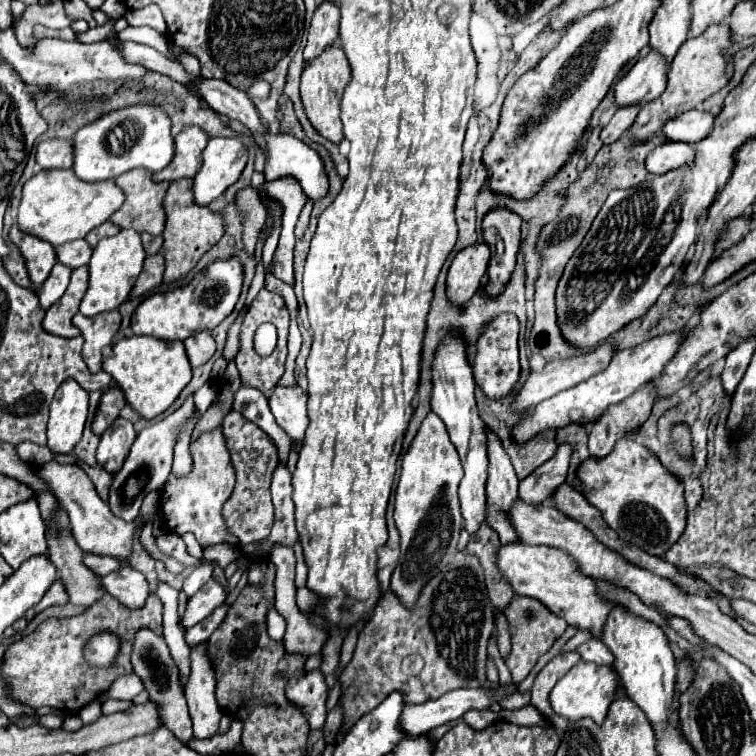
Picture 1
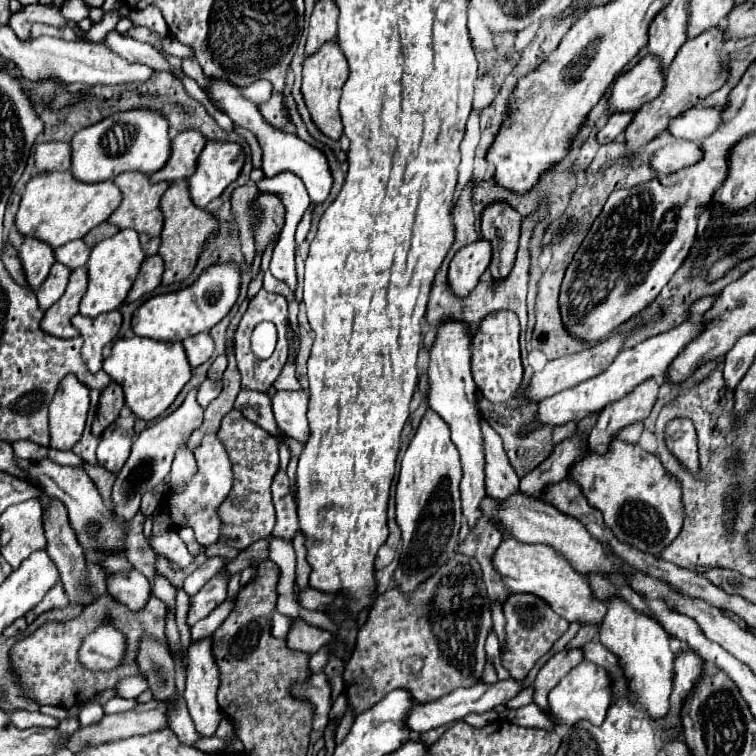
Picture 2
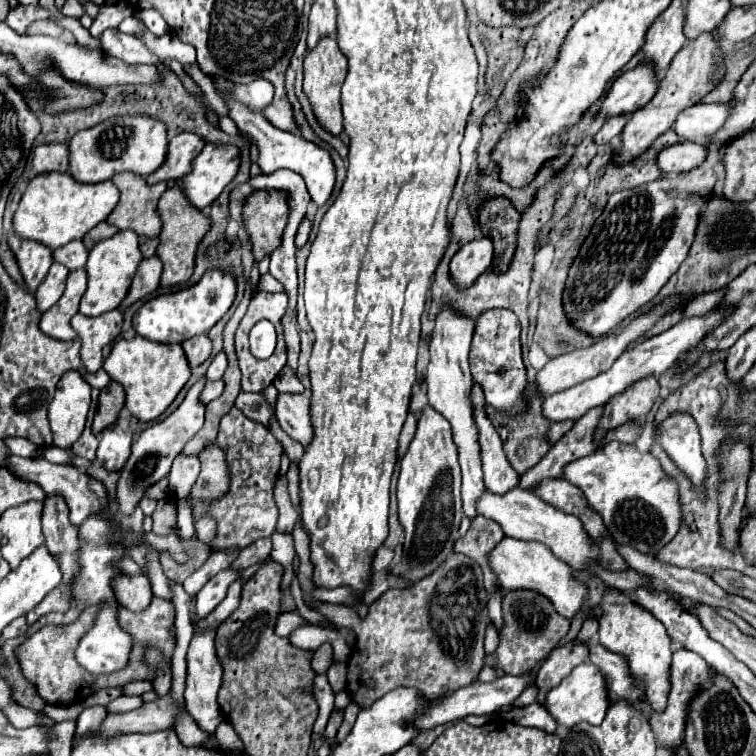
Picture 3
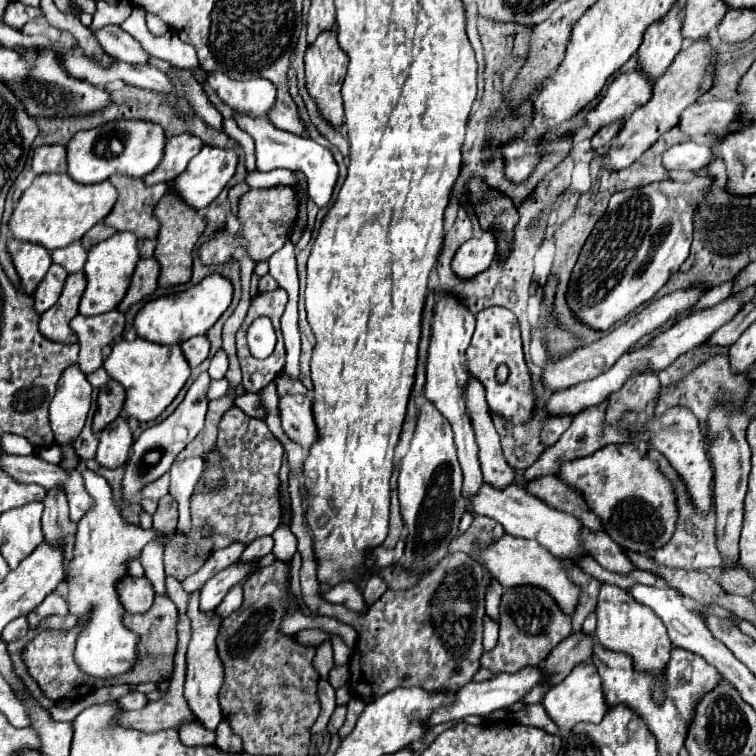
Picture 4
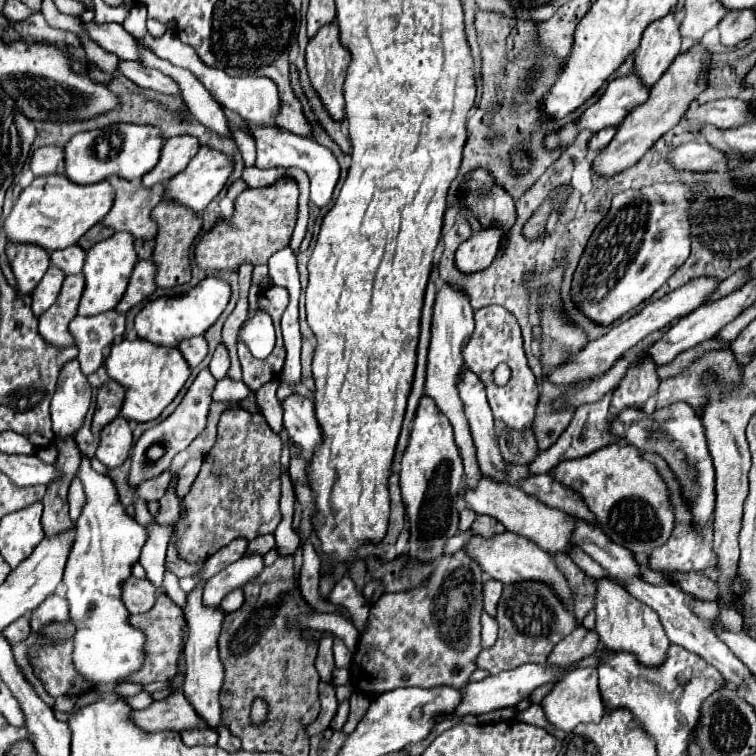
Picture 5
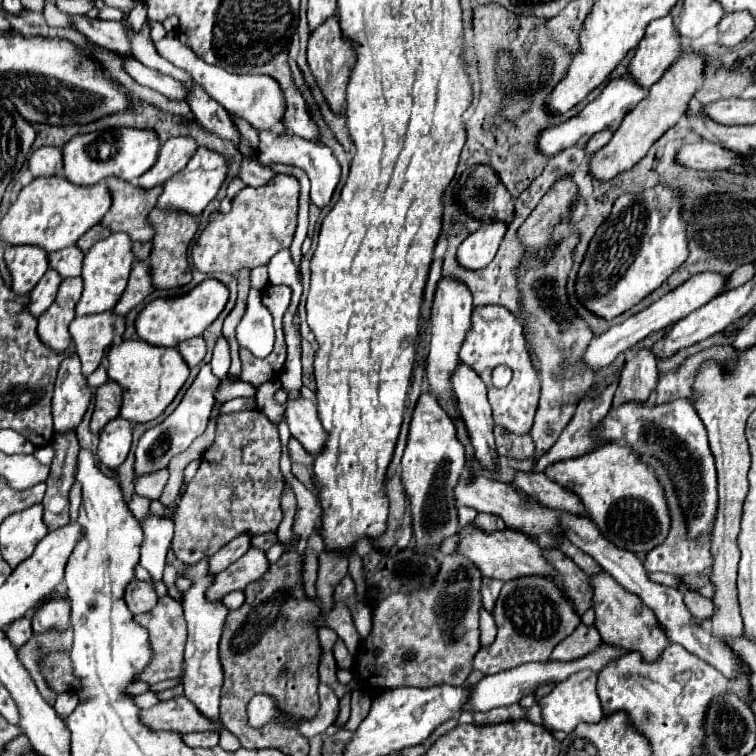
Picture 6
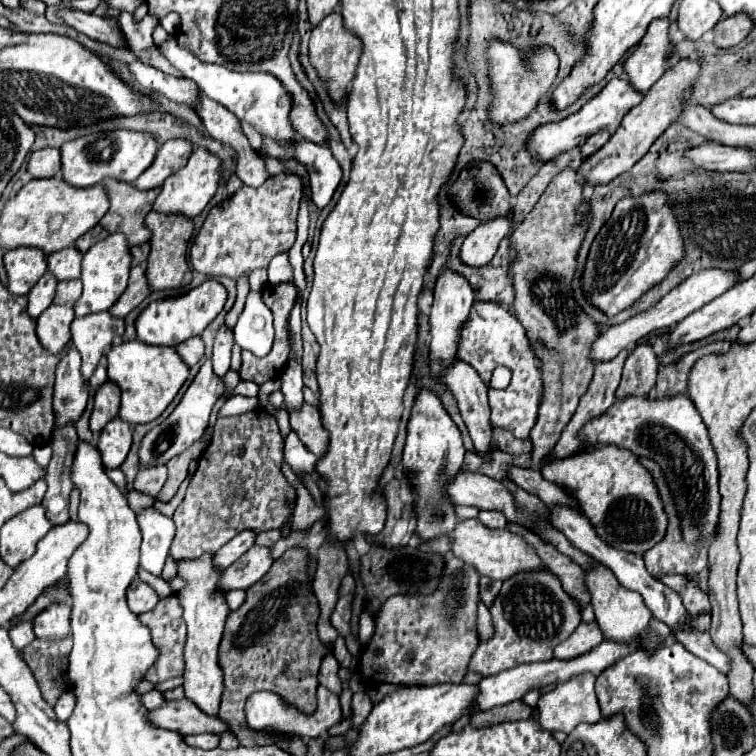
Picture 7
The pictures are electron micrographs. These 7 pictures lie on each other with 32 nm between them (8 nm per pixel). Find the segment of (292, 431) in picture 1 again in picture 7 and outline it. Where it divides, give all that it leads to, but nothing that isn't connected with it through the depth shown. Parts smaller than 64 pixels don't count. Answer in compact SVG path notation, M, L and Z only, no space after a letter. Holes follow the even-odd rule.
M304 404L300 410L290 410L290 426L298 432L298 438L310 452L322 458L328 452L328 432L322 426L322 418L316 406Z

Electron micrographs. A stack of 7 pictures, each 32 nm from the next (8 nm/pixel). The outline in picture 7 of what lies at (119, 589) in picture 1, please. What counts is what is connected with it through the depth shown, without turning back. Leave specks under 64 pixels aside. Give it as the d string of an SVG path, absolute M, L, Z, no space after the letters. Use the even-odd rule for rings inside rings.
M140 578L132 580L132 584L128 586L128 592L126 592L126 598L128 598L130 610L136 612L136 614L152 610L160 600L158 594L154 592L154 588L148 586L146 582L142 582Z

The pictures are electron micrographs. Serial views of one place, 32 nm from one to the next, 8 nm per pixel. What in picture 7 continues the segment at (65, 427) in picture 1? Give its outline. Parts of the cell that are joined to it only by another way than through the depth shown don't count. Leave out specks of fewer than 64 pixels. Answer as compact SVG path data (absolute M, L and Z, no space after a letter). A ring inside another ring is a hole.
M68 344L62 350L60 360L62 362L56 368L56 384L54 384L54 416L56 416L56 422L62 426L64 422L76 422L84 412L88 402L88 386L80 374L80 354L72 344Z

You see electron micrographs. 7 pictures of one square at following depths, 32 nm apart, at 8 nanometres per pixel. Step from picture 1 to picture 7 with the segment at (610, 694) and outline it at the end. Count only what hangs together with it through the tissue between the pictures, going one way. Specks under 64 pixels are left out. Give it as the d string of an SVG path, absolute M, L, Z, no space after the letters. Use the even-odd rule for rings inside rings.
M584 674L584 676L572 678L572 682L558 684L552 692L542 694L542 698L538 700L538 722L540 722L540 728L548 730L548 732L570 734L580 722L594 724L600 718L602 718L602 714L600 714L596 694L594 694L594 676L592 674Z

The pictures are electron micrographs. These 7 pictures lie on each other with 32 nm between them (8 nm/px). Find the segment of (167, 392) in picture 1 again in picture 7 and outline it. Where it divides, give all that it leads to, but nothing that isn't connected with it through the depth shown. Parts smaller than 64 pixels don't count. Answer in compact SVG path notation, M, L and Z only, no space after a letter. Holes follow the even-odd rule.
M132 340L122 342L120 346L112 346L106 358L108 378L116 382L122 390L122 404L118 416L124 418L124 422L128 424L146 424L158 418L188 378L188 366L182 362L174 348L158 348Z

